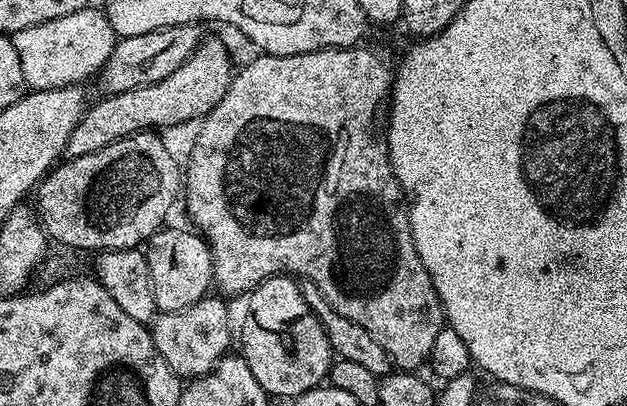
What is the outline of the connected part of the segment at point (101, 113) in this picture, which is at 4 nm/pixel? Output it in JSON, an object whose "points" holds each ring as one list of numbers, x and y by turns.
{"points":[[219,38,201,39,190,58,174,74,134,90,126,90,117,96,104,96,97,104,87,105,84,117,74,126,70,142,66,142,63,155,71,158,82,154,94,154,123,136,132,136,141,130,161,130,175,123,203,121,209,112,222,102,234,75,234,56]]}

